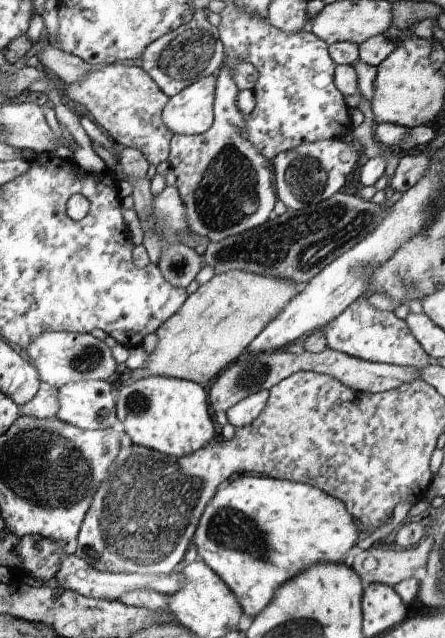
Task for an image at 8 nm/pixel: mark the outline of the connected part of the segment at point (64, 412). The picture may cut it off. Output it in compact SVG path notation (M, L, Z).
M108 381L75 382L58 389L60 410L57 417L82 430L119 427Z

